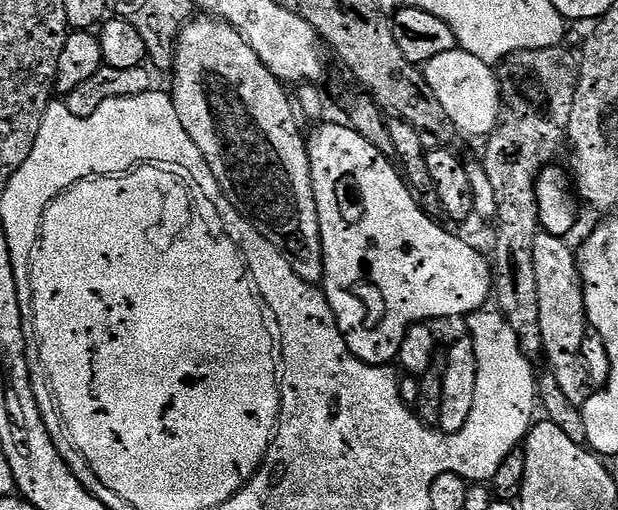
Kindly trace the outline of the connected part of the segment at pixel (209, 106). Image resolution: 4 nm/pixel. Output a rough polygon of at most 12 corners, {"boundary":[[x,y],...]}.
{"boundary":[[231,24],[181,28],[175,113],[233,208],[325,270],[286,84]]}

